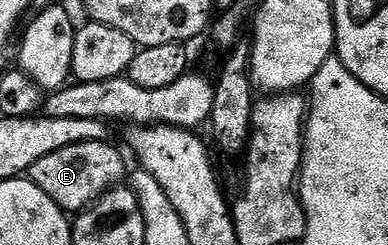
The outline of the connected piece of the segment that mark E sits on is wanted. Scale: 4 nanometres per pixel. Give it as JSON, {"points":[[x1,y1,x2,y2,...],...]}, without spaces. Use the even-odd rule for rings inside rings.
{"points":[[111,141,83,142,70,144,70,148,58,148,58,152,50,152,50,156,42,156,38,164,30,171,30,180,54,204,58,204,65,212,83,212,89,206,100,201,109,190,115,190,125,181,124,158,111,146]]}

